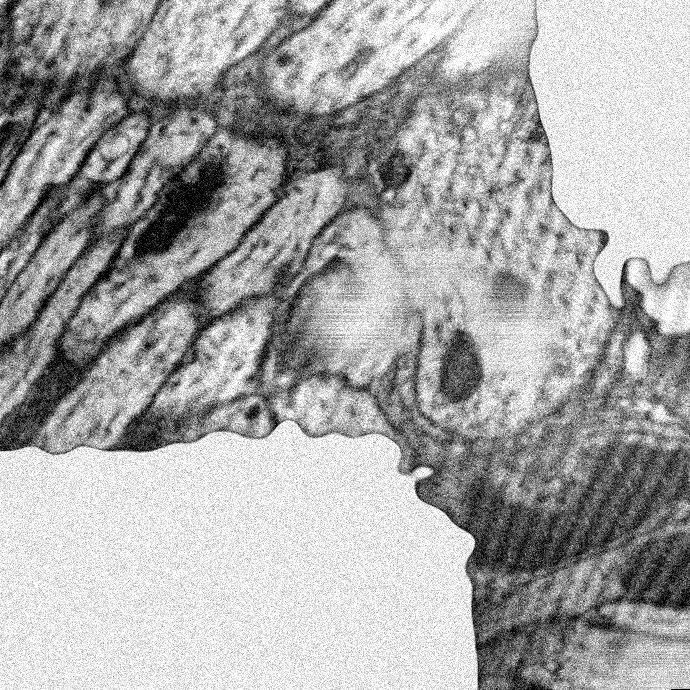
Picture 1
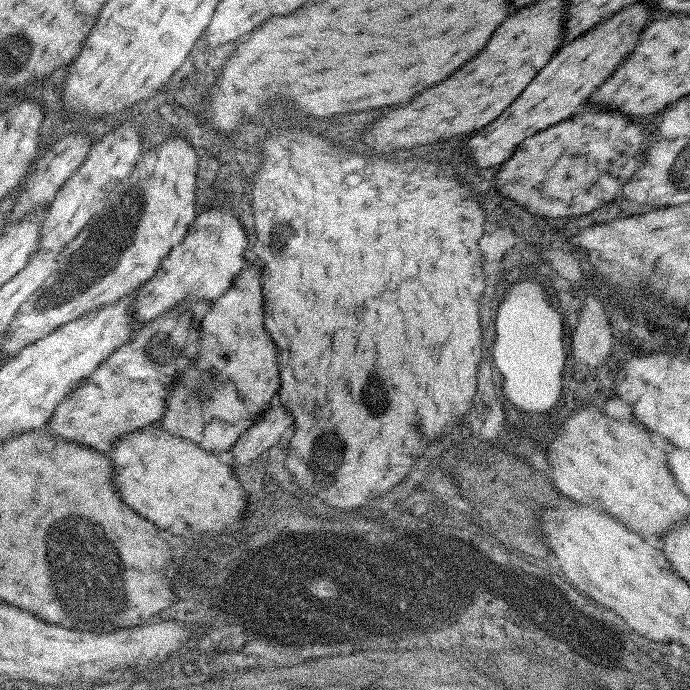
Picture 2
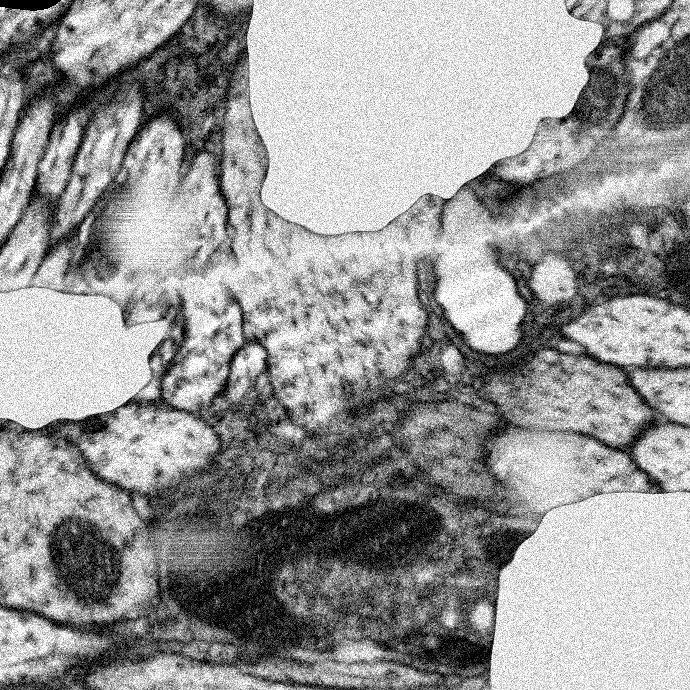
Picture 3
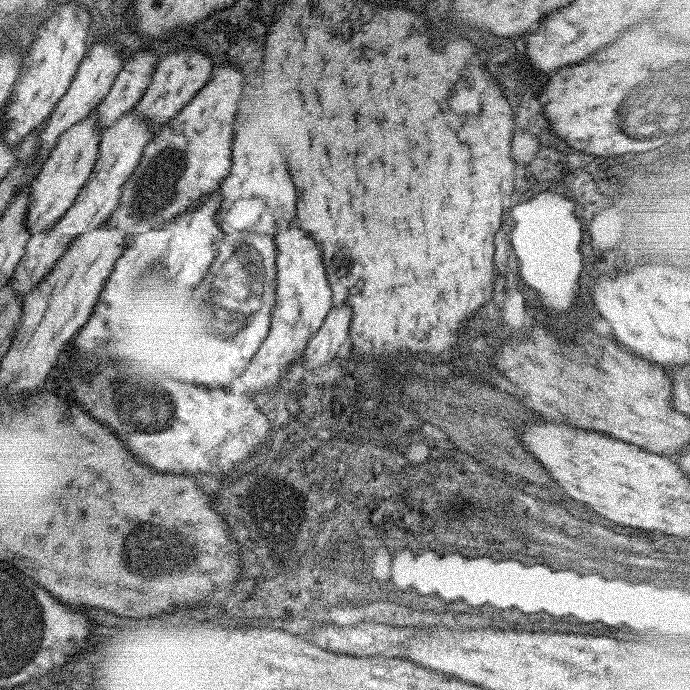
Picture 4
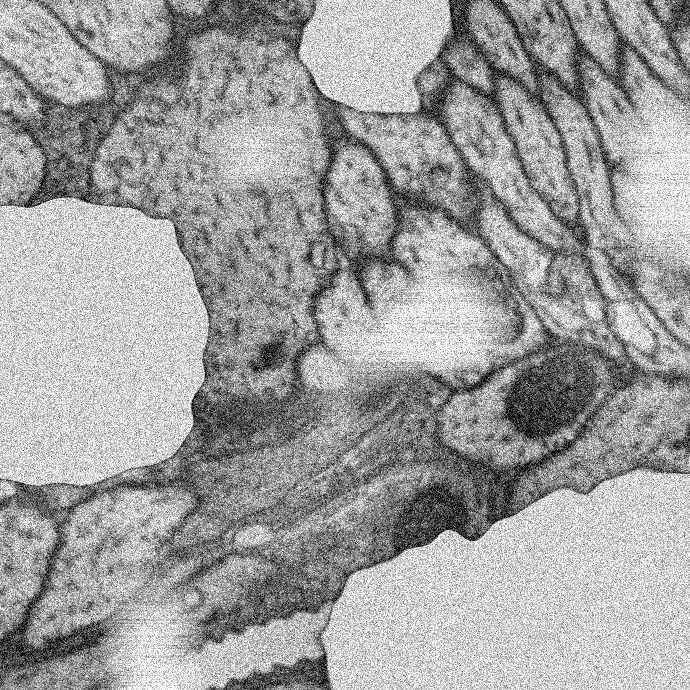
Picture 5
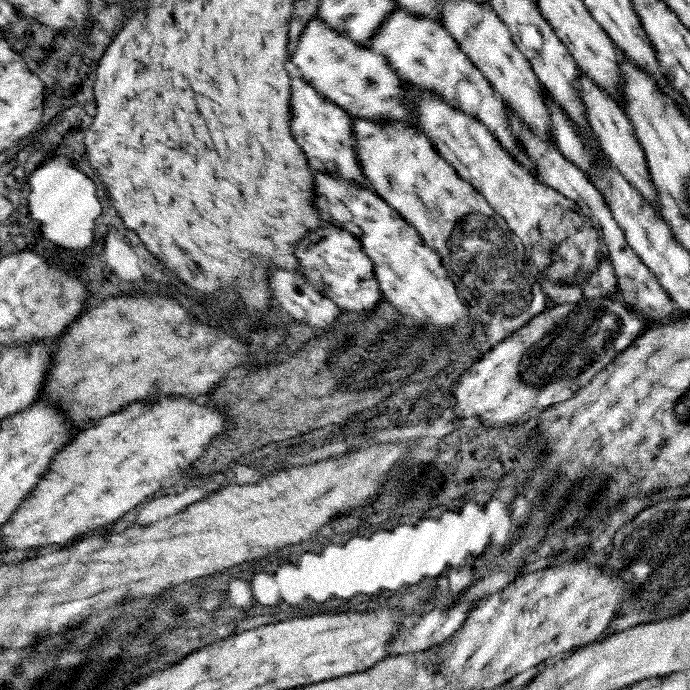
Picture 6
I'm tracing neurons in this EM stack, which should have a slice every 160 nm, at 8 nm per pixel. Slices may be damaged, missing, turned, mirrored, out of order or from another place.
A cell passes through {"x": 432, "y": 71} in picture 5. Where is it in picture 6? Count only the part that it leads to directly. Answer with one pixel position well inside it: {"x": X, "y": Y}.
{"x": 348, "y": 2}

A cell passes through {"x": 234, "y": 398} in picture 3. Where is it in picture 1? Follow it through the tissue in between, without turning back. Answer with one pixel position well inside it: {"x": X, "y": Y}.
{"x": 378, "y": 358}

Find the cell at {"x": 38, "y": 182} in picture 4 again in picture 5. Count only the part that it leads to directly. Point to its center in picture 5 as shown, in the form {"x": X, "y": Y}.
{"x": 538, "y": 144}

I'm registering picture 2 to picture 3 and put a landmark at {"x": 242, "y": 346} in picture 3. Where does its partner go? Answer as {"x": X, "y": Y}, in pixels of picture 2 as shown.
{"x": 276, "y": 381}

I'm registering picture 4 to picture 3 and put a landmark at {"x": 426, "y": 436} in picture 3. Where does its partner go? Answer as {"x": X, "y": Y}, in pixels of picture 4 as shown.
{"x": 495, "y": 436}

